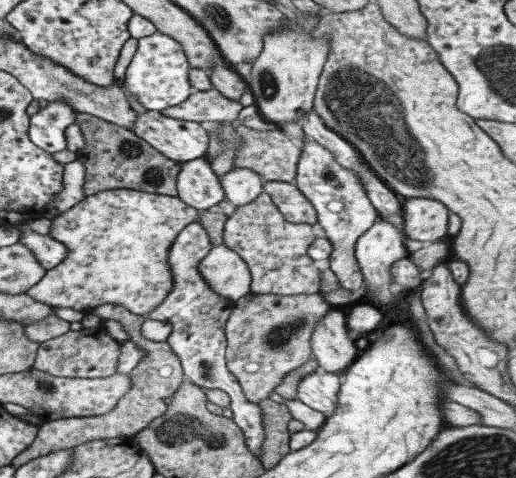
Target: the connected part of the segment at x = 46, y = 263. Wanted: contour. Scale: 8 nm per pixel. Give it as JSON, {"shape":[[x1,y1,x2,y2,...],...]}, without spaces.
{"shape":[[18,224,16,227,20,235,19,243,27,246,46,270,58,266,66,258,67,248,63,242,54,240,50,235,38,234,28,224]]}

